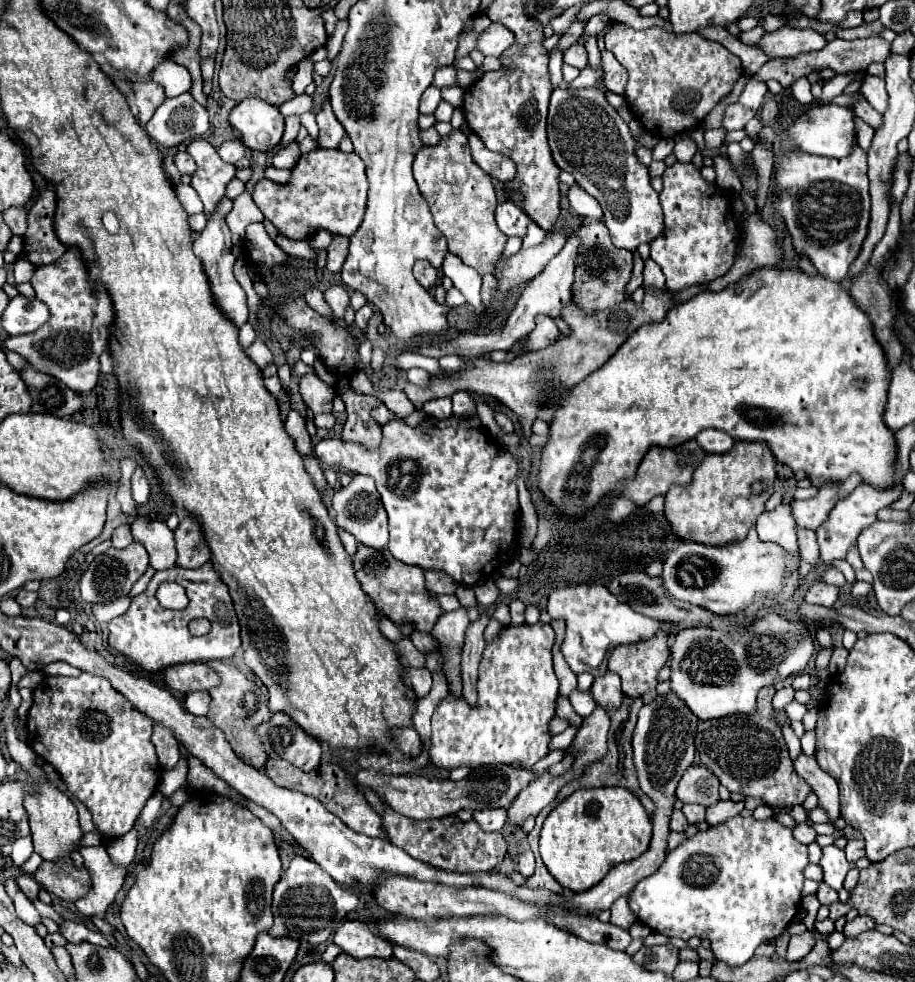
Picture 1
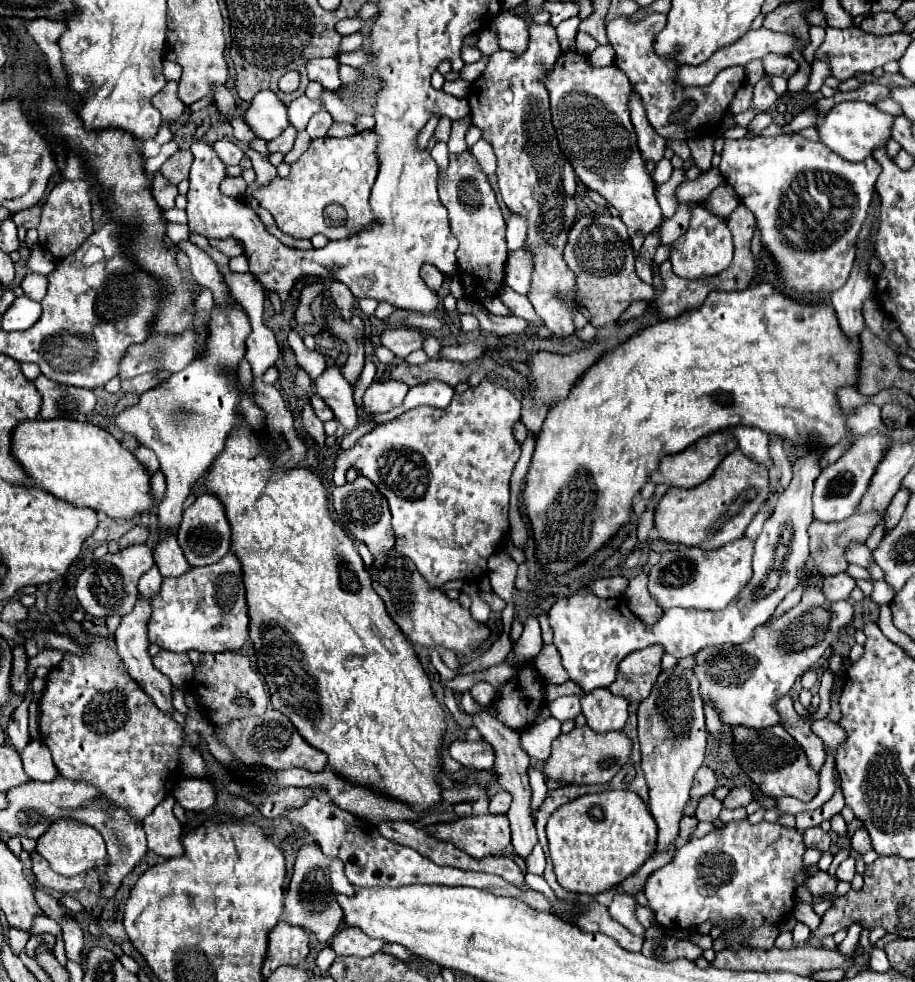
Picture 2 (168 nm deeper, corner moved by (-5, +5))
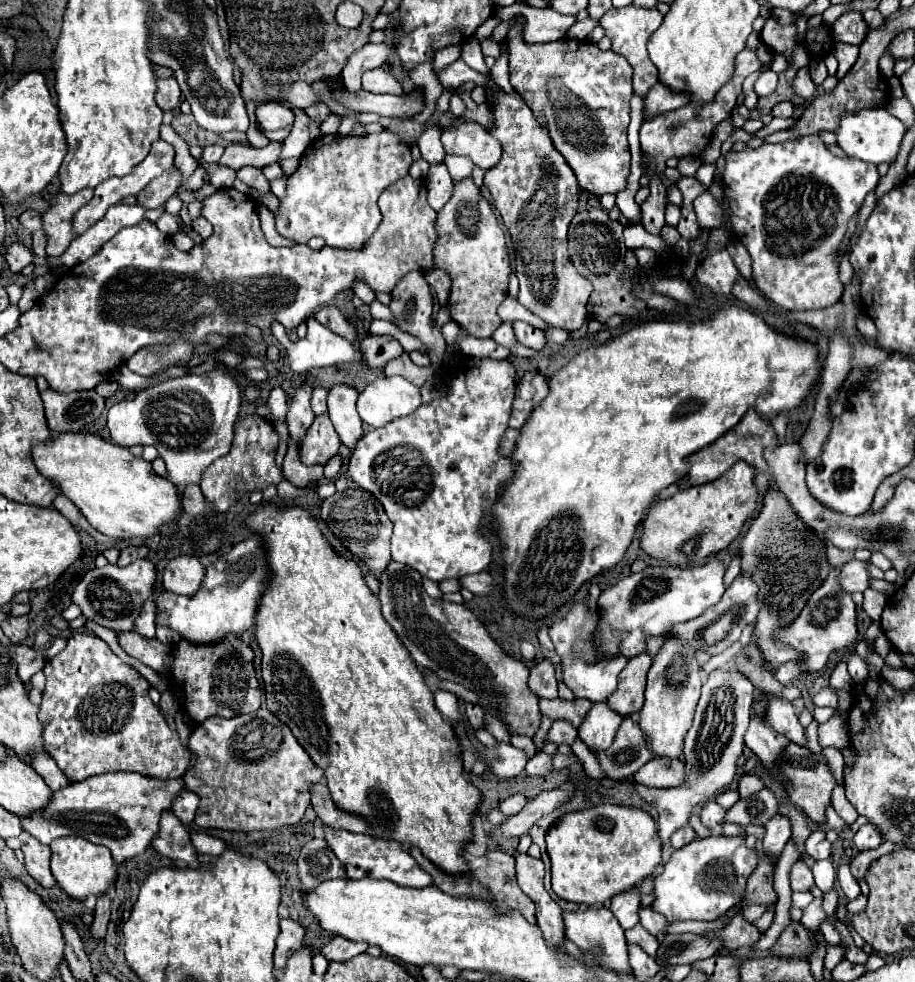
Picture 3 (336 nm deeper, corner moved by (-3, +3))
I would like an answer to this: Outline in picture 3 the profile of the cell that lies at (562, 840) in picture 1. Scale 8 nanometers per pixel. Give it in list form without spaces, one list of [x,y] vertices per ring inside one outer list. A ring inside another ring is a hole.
[[[597,805],[567,813],[547,833],[551,889],[557,897],[579,905],[605,905],[615,895],[641,887],[661,865],[661,839],[649,813],[635,807]]]

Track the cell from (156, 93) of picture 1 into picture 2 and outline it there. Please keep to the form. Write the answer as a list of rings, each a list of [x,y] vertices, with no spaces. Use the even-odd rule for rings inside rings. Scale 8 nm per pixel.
[[[167,81],[167,85],[151,99],[155,109],[159,109],[165,121],[177,121],[185,113],[185,105],[177,97],[177,83]]]

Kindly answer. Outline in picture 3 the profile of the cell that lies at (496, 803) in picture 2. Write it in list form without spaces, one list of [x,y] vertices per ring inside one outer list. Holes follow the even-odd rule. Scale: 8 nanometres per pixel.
[[[513,795],[513,797],[505,799],[505,801],[499,805],[499,809],[501,809],[505,815],[515,815],[515,813],[519,813],[519,811],[525,807],[525,803],[527,803],[527,797],[525,797],[525,795]]]

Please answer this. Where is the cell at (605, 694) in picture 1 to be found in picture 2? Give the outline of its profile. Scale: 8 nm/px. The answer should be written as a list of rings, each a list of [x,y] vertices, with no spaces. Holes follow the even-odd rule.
[[[595,689],[595,693],[585,693],[581,697],[581,711],[587,719],[587,725],[599,733],[605,733],[605,731],[619,731],[627,717],[629,717],[629,703],[627,699],[619,697],[619,695],[613,695],[609,689]]]

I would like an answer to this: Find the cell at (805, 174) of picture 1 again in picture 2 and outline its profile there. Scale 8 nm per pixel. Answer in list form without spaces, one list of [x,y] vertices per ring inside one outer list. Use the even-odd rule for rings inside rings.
[[[779,135],[779,137],[743,137],[725,139],[721,151],[721,175],[737,191],[739,199],[757,217],[757,227],[761,229],[761,241],[775,257],[779,265],[779,277],[787,287],[797,293],[831,293],[845,285],[849,271],[855,261],[857,235],[867,219],[871,197],[875,191],[875,181],[881,173],[879,163],[867,157],[859,163],[843,161],[837,153],[831,153],[825,145],[813,143],[801,135]]]

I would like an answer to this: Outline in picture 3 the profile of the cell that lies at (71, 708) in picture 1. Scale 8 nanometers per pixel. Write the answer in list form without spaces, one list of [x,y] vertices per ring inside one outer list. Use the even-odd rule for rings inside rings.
[[[75,633],[67,647],[47,661],[47,685],[39,717],[45,723],[45,745],[71,781],[109,773],[137,771],[155,779],[179,779],[189,769],[189,749],[167,725],[149,697],[149,681],[123,663],[105,641]]]

